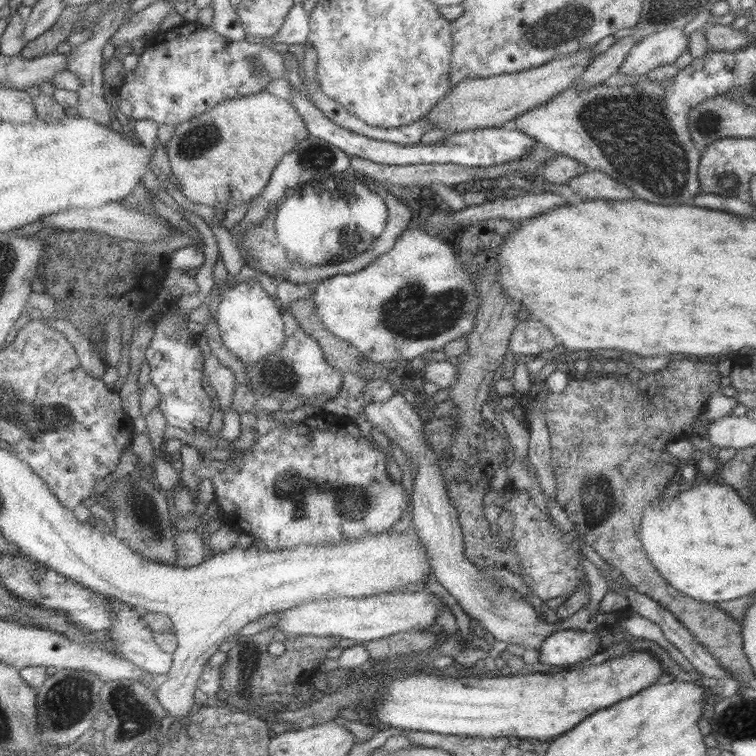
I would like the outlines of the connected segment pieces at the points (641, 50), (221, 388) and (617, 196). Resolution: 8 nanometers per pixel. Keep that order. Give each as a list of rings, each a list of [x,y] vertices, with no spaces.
[[[678,28],[653,32],[633,46],[617,73],[630,76],[629,81],[633,81],[655,68],[672,66],[682,55],[682,51],[688,49],[688,38]]]
[[[212,353],[206,360],[205,374],[219,393],[219,402],[221,402],[223,412],[230,412],[232,408],[235,408],[235,396],[239,387],[236,373]]]
[[[587,170],[568,182],[572,192],[583,200],[630,200],[634,191],[604,172]]]

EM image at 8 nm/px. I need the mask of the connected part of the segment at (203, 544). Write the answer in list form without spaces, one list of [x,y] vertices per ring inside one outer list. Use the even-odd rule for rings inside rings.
[[[197,530],[177,531],[180,566],[192,568],[202,564],[210,556],[209,542],[205,541]]]

